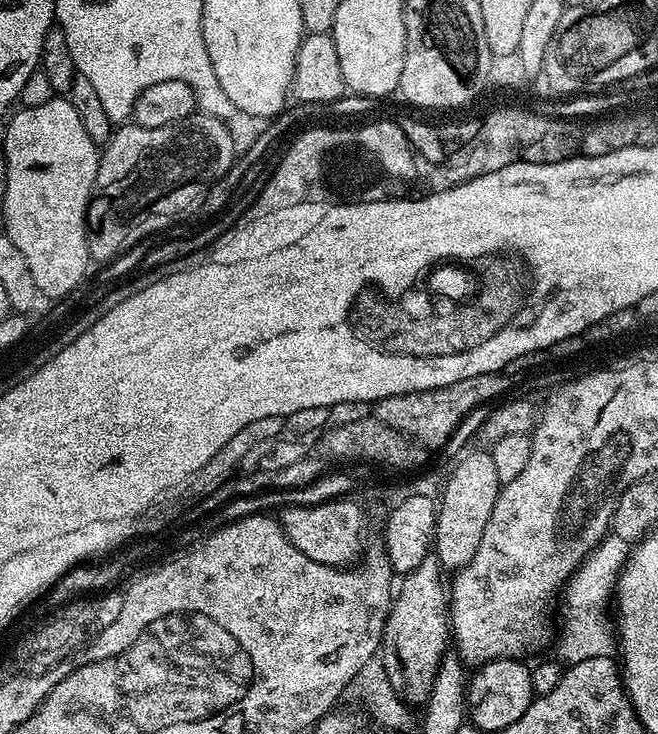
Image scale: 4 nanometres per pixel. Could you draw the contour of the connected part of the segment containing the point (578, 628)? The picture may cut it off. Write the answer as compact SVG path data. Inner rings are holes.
M608 533L600 544L593 550L588 557L585 557L583 563L576 568L576 572L568 580L568 583L562 590L562 632L558 634L557 657L567 665L574 665L578 662L584 662L587 658L598 658L612 656L616 650L616 636L610 617L610 609L614 598L614 587L619 576L619 571L623 568L631 552L631 543L619 538L617 535Z

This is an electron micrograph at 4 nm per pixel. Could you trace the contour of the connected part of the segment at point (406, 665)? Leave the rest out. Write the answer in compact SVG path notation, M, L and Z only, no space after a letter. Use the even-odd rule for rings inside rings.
M435 555L422 558L421 564L403 577L404 585L399 585L395 593L392 609L388 611L388 621L384 627L382 659L386 666L386 678L390 678L390 686L409 706L424 706L434 686L435 675L450 646L450 592L446 587L446 576Z

